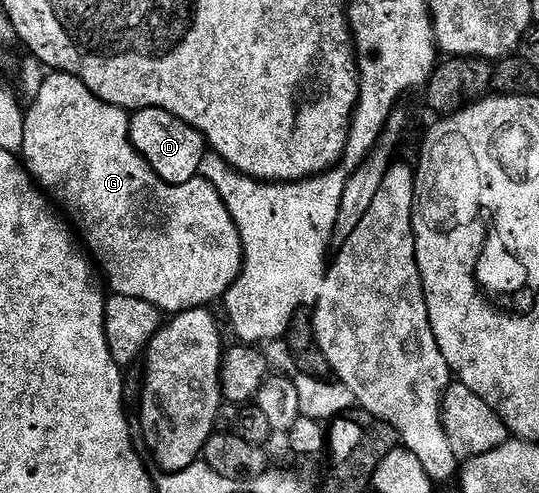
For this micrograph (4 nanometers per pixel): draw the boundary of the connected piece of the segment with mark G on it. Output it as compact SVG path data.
M50 72L45 77L45 82L39 90L38 97L31 101L23 117L25 130L21 133L21 149L19 148L23 164L28 169L29 175L34 182L68 214L71 221L71 216L73 216L74 222L72 221L72 224L75 226L76 232L83 238L84 244L87 246L88 252L95 258L100 272L102 274L105 272L109 276L110 286L108 285L108 288L110 290L113 288L112 292L116 296L143 299L154 305L156 309L161 310L162 314L165 315L176 315L185 309L200 309L212 306L212 301L220 302L224 298L225 292L235 284L237 276L241 274L241 262L245 260L245 252L241 246L239 231L235 227L235 223L231 219L219 191L215 189L211 182L204 181L198 175L182 185L172 185L163 179L159 179L159 175L155 175L155 171L138 155L133 144L129 142L129 118L130 114L126 110L117 109L115 106L100 100L77 77L71 76L70 73Z

